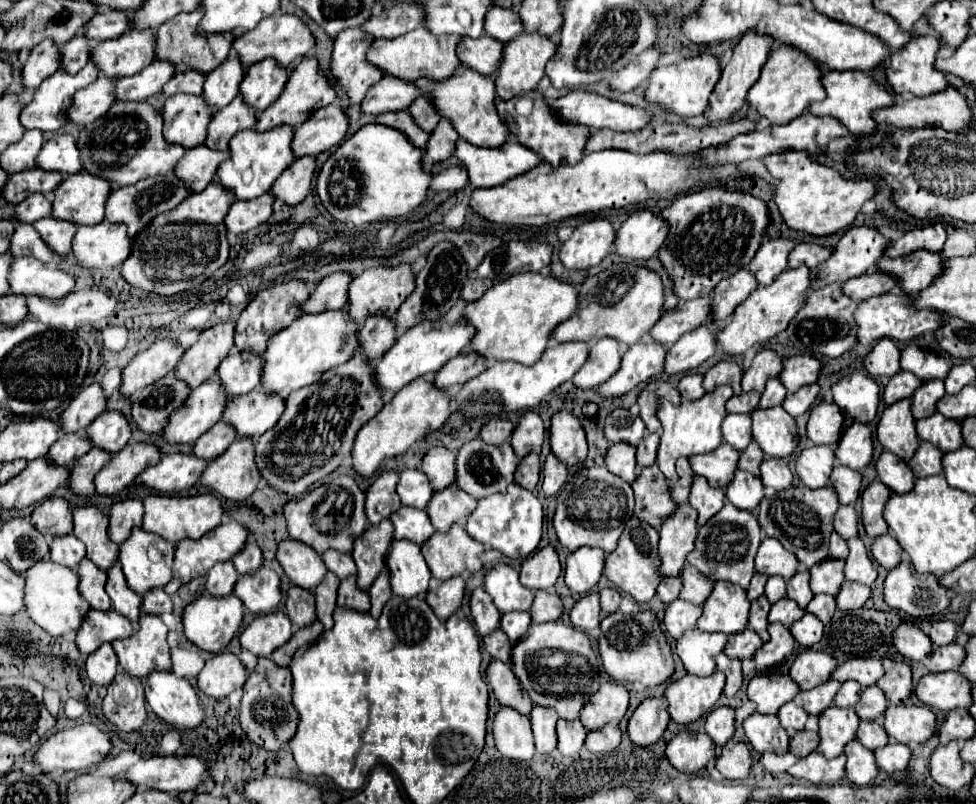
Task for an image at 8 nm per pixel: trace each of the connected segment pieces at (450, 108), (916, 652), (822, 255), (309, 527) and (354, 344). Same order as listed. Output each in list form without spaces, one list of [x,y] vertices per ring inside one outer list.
[[[463,70],[461,74],[455,74],[443,82],[431,82],[431,80],[415,80],[415,84],[429,92],[433,98],[437,110],[441,116],[449,118],[453,128],[459,132],[461,138],[475,146],[483,148],[499,148],[499,144],[505,144],[509,138],[509,128],[505,120],[499,118],[495,110],[495,84],[491,76],[483,76],[475,70]]]
[[[899,624],[893,632],[893,644],[909,660],[925,660],[933,650],[931,638],[913,624]]]
[[[799,242],[789,254],[789,268],[799,268],[801,264],[815,268],[817,264],[825,262],[827,256],[831,256],[831,250],[833,248],[827,248],[815,242]]]
[[[343,474],[333,482],[317,486],[315,490],[303,494],[301,498],[289,500],[283,506],[283,514],[287,520],[289,536],[305,542],[315,552],[323,554],[329,548],[335,548],[339,552],[351,552],[353,540],[361,536],[369,524],[363,504],[365,504],[365,494],[351,476]]]
[[[347,308],[319,314],[303,314],[295,320],[295,324],[283,328],[283,332],[275,334],[269,340],[261,378],[263,390],[287,396],[289,392],[315,384],[315,380],[319,380],[323,372],[345,364],[357,352],[363,354],[363,348],[359,348],[359,328],[357,322],[351,320]]]

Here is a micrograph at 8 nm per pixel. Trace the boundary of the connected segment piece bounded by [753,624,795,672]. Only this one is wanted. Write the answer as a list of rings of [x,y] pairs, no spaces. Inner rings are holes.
[[[769,624],[769,642],[763,644],[763,648],[759,648],[759,652],[755,652],[753,662],[757,672],[765,672],[771,666],[781,664],[783,660],[787,660],[793,652],[793,636],[791,632],[783,626],[783,624]]]

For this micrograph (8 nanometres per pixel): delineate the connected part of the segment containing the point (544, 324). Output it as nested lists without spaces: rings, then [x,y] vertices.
[[[523,272],[489,288],[477,302],[471,302],[463,314],[477,328],[477,336],[471,342],[475,352],[489,360],[515,360],[531,366],[543,356],[557,324],[573,316],[577,308],[579,296],[573,284],[551,274],[541,276],[539,272]]]

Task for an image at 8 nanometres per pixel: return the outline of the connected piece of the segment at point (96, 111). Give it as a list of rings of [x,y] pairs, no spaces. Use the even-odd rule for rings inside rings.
[[[99,76],[99,80],[79,90],[75,94],[77,102],[73,98],[73,104],[69,108],[69,120],[75,122],[77,126],[87,126],[95,122],[99,116],[103,116],[103,112],[107,112],[107,108],[111,108],[111,104],[117,102],[115,100],[115,80],[117,78]]]

